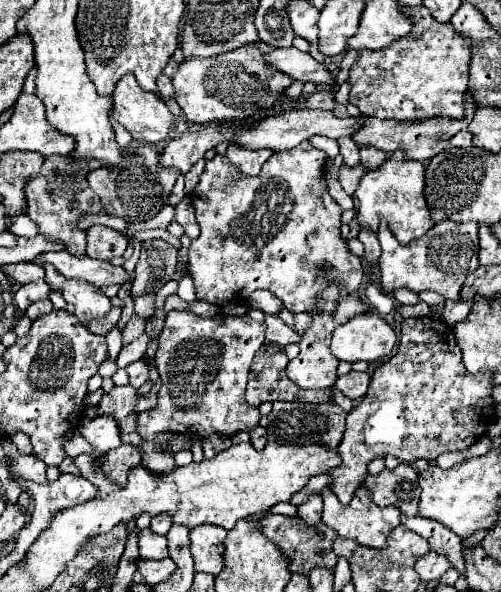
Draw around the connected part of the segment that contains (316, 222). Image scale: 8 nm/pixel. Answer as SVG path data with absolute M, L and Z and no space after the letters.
M302 141L296 149L274 153L262 167L262 177L246 177L224 155L216 155L206 161L206 169L200 175L198 185L192 191L192 205L196 209L196 221L200 225L200 237L190 243L188 251L188 273L196 287L196 297L208 303L240 301L252 291L268 289L274 293L286 309L292 313L312 311L316 295L324 291L328 279L318 277L318 265L330 263L330 281L340 283L342 291L352 293L360 287L364 277L362 263L348 251L346 241L340 237L340 205L330 197L322 167L326 153Z

